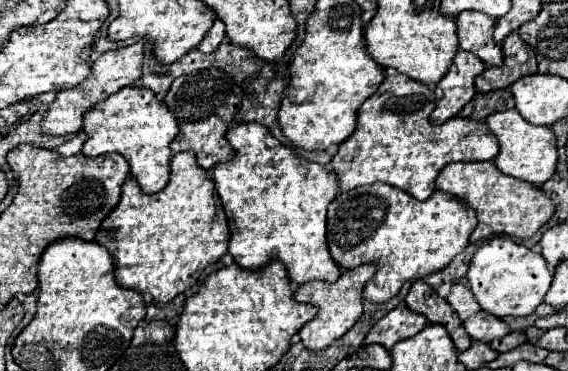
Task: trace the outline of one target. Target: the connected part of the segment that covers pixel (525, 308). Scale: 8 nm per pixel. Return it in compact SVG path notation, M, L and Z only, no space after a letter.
M495 237L485 241L473 255L469 265L469 287L483 311L505 317L505 315L531 315L551 285L551 271L543 255L533 253L525 245L517 245L507 237Z

